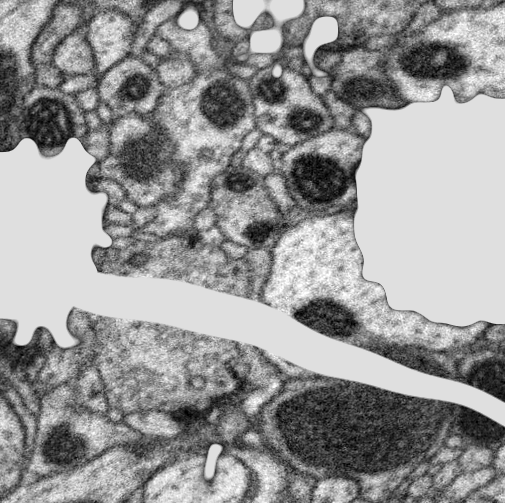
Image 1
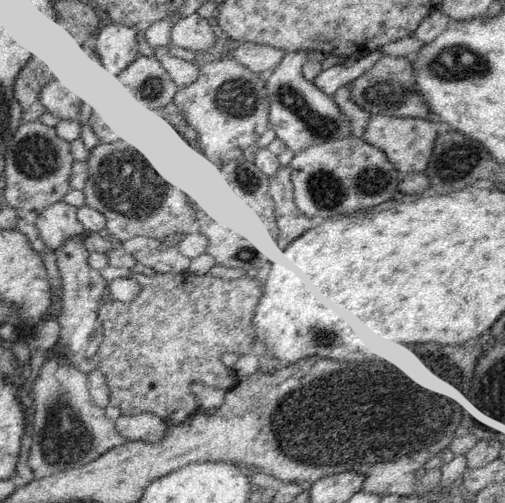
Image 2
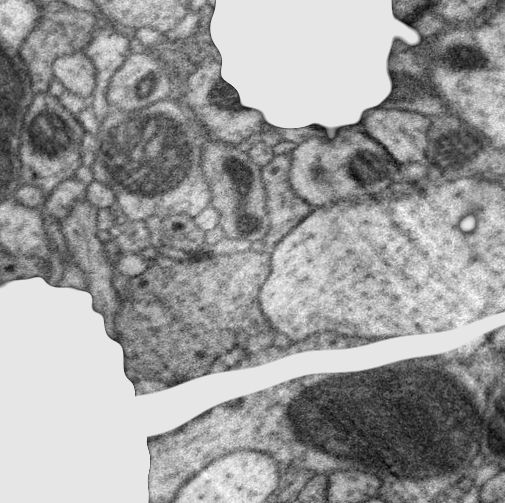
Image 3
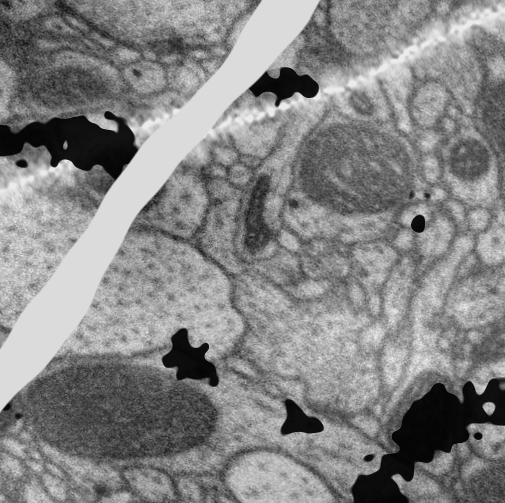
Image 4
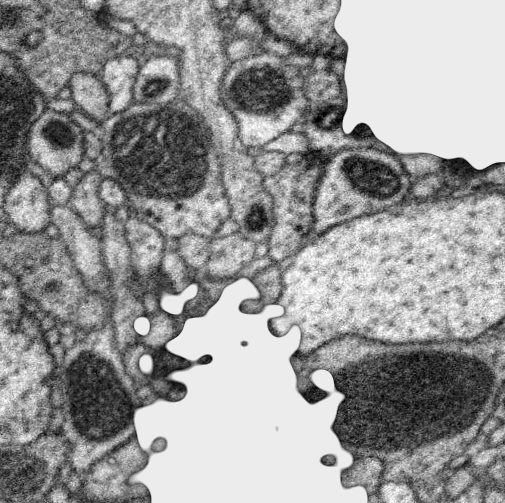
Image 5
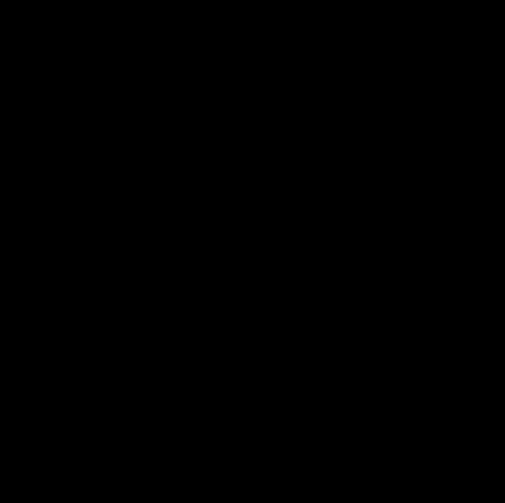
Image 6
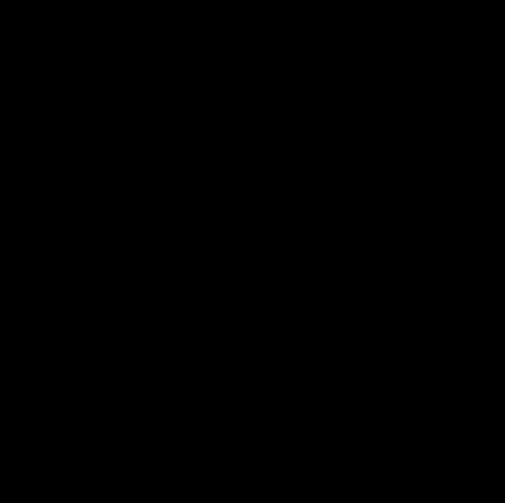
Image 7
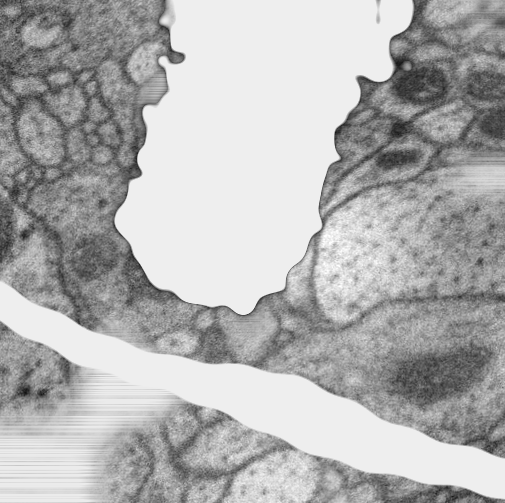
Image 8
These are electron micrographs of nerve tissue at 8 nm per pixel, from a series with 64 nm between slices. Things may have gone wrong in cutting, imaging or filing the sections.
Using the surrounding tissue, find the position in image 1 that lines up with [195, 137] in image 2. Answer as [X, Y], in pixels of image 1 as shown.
[189, 138]

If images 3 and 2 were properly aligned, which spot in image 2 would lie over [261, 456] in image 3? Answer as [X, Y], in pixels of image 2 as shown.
[244, 467]

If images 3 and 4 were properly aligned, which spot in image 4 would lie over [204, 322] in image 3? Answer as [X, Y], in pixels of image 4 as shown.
[312, 353]

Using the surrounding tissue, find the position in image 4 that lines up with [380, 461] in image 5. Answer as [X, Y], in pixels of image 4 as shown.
[123, 468]

